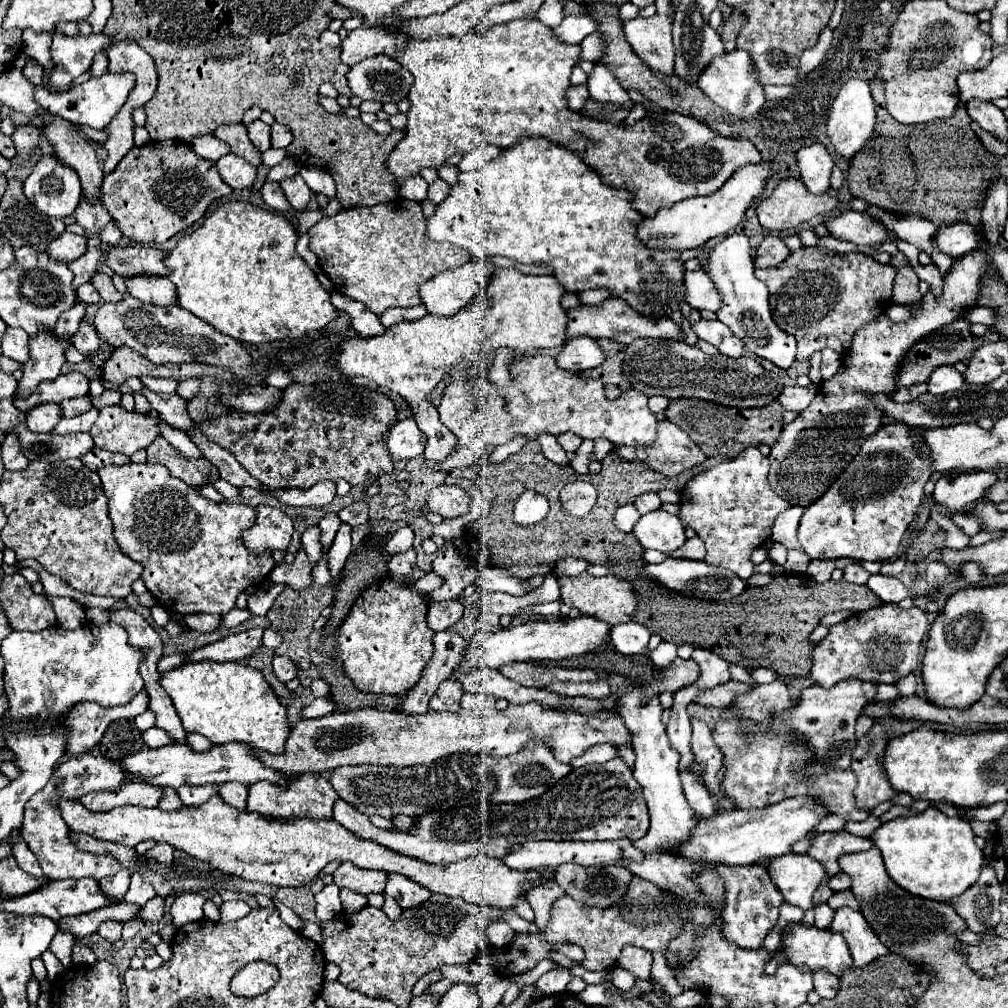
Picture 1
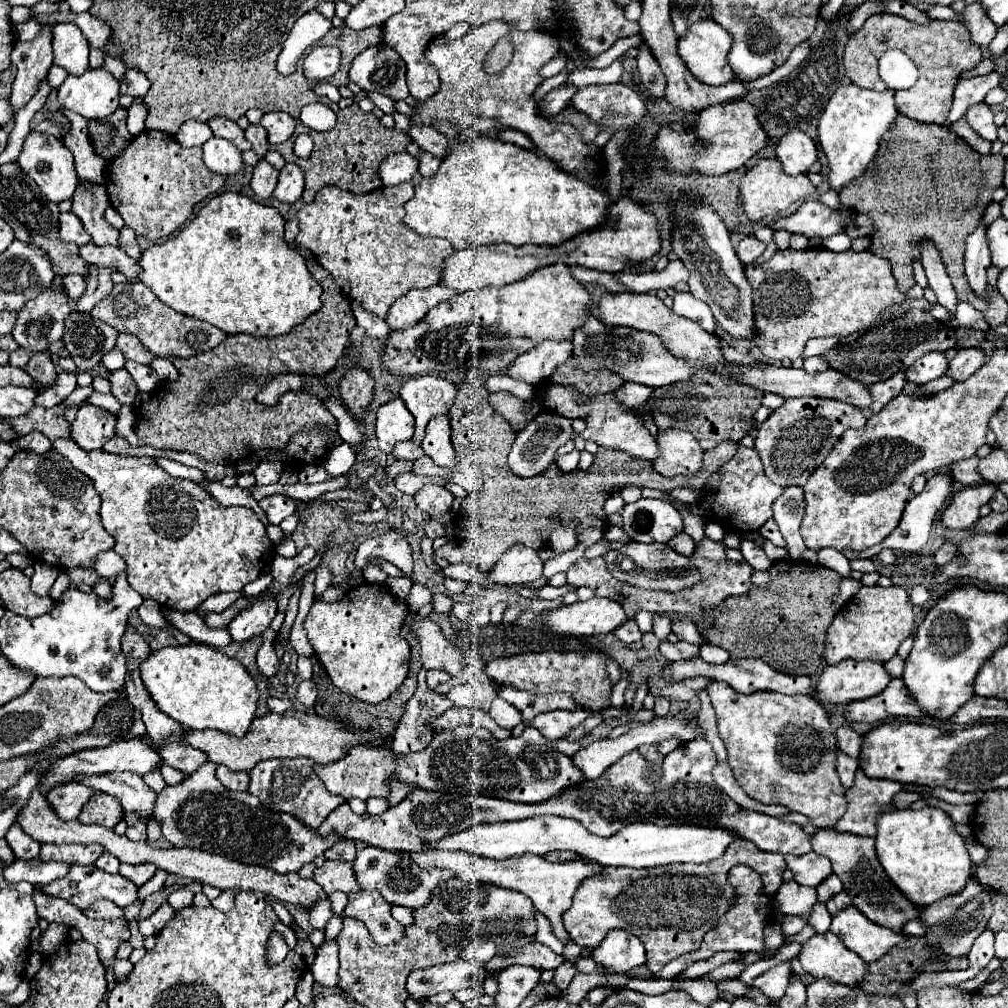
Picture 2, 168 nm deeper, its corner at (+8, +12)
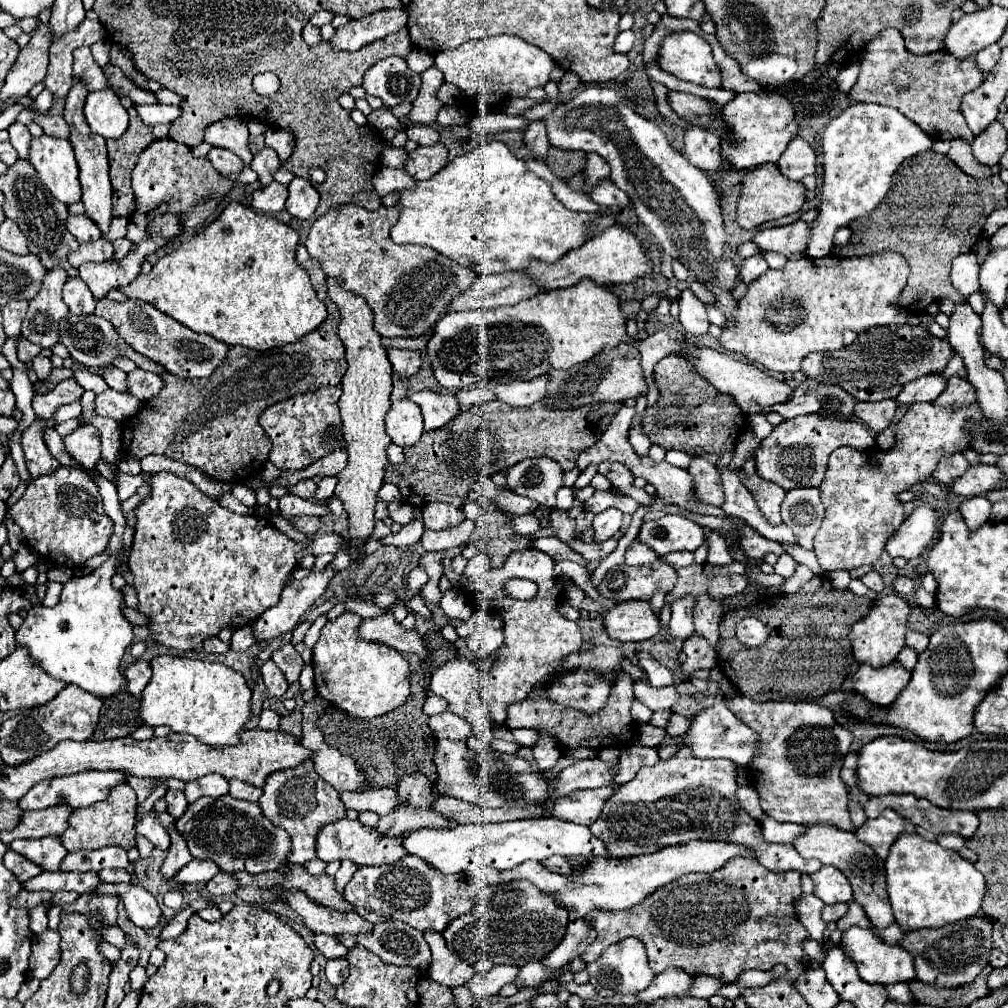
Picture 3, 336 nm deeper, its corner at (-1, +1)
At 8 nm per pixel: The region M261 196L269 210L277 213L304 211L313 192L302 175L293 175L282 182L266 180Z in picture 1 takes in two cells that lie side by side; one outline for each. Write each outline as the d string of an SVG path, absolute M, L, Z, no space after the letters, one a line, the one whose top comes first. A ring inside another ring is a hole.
M297 174L283 179L281 186L287 201L290 202L290 206L293 207L295 212L307 209L313 192L310 191L310 187L308 187L302 175Z
M266 180L261 189L261 196L269 210L277 213L295 212L287 201L281 182Z

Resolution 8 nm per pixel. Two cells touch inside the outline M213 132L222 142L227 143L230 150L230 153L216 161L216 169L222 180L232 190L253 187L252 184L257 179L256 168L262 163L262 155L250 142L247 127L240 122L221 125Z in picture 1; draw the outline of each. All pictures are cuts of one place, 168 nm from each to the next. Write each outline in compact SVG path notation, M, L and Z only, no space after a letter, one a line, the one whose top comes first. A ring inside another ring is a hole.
M241 122L240 124L221 125L213 132L222 142L227 143L230 153L238 155L254 167L261 165L262 155L250 142L247 127Z
M227 153L216 161L218 174L227 185L232 187L232 190L253 187L252 184L257 179L256 168L232 153Z

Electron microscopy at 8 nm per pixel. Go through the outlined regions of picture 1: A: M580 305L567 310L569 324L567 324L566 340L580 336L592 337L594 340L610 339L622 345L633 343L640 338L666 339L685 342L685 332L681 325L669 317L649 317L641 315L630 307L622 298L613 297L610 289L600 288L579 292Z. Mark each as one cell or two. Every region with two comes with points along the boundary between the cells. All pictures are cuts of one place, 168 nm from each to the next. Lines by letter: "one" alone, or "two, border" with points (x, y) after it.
A: two, border (612, 297), (606, 298), (598, 304), (580, 304)

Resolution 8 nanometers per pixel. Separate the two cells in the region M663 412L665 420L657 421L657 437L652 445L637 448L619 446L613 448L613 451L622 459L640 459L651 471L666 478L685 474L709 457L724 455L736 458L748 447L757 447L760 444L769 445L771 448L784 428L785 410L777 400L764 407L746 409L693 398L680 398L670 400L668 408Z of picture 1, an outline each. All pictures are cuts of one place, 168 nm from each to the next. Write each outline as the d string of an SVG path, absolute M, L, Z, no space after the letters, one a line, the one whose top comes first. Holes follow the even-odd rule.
M680 398L670 400L668 408L663 411L665 420L680 427L686 435L698 445L706 458L717 455L736 458L748 447L757 447L760 444L769 445L770 448L784 428L784 407L777 400L771 401L764 407L736 408L716 404L693 398Z
M667 420L657 421L657 437L649 447L619 446L613 451L622 459L640 459L651 471L666 478L685 474L707 459L685 431Z

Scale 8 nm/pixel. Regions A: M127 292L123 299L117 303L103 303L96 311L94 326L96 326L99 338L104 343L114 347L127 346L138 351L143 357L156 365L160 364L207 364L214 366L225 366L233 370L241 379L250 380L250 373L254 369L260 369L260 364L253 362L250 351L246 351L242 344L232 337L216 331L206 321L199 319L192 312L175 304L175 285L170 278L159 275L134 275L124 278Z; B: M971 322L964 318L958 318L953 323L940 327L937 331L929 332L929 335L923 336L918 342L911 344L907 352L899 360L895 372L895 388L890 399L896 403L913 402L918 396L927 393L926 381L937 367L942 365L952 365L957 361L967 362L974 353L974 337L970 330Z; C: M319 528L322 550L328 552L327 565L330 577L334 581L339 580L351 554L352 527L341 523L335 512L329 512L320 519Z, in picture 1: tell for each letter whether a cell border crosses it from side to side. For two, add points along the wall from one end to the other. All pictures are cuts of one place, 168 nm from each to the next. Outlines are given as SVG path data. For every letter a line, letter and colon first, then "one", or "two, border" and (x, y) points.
A: two, border (126, 292), (136, 296), (143, 302), (160, 305), (165, 303), (174, 304)
B: two, border (925, 383), (920, 382), (896, 388)
C: two, border (341, 523), (329, 549), (326, 551)

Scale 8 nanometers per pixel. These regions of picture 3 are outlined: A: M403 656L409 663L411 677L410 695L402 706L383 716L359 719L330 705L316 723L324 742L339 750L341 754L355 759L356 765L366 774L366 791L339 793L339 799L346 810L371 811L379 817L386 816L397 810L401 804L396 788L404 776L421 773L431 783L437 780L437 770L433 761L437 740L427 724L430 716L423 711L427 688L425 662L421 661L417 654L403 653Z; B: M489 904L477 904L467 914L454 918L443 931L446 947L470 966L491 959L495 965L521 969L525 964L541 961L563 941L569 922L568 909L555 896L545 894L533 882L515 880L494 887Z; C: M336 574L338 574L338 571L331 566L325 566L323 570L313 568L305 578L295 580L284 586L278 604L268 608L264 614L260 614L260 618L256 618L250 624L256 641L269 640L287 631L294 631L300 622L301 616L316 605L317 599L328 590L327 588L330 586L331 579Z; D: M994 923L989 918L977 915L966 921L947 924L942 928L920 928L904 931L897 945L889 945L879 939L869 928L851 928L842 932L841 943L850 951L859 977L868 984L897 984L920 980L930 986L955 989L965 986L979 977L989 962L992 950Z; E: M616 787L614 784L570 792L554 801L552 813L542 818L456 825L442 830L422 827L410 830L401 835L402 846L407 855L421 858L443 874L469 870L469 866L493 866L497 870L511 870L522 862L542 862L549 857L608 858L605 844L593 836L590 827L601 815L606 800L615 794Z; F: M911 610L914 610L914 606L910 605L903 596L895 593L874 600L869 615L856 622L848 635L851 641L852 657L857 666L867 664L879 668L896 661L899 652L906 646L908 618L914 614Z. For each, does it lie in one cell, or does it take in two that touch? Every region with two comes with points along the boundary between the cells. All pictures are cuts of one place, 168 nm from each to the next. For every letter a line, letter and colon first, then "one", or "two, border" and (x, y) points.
A: two, border (366, 789), (379, 787), (395, 789)
B: one
C: one
D: two, border (897, 945), (900, 945), (912, 957), (916, 979)
E: two, border (549, 815), (569, 821), (589, 827)
F: one

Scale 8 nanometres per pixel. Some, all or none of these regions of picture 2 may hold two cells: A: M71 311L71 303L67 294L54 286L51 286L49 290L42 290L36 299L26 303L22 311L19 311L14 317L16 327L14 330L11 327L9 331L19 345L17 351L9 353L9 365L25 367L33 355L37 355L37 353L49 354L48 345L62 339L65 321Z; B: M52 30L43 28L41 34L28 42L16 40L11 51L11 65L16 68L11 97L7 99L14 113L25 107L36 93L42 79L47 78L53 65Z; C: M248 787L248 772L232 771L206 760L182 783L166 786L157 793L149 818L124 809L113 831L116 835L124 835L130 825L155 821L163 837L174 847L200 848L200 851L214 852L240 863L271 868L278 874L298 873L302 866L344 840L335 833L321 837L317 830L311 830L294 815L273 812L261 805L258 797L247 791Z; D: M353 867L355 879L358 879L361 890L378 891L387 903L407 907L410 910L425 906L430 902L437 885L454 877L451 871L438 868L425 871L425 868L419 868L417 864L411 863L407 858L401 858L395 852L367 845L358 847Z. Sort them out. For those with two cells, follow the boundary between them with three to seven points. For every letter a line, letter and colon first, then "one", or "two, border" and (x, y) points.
A: one
B: one
C: two, border (217, 765), (214, 774), (227, 788), (230, 790), (246, 791)
D: one

